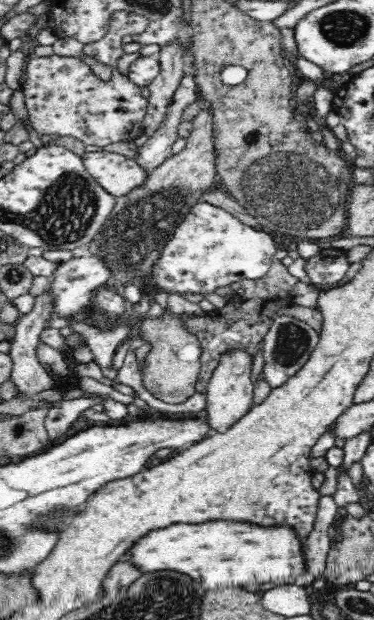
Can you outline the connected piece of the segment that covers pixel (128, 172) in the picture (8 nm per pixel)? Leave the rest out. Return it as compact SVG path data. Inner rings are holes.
M103 149L84 152L81 158L90 177L110 195L126 195L146 181L147 173L138 166L134 158Z

